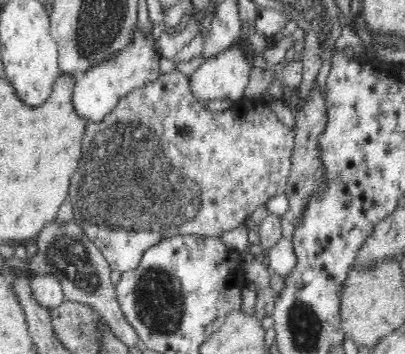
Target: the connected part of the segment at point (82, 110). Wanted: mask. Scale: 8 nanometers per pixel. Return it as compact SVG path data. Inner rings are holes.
M132 30L128 41L130 42L122 50L118 50L116 54L111 54L111 57L98 61L91 65L90 68L84 69L83 72L78 72L74 76L74 109L77 110L78 114L81 114L82 118L86 118L87 124L102 121L127 93L149 83L161 74L159 67L160 56L154 50L150 50L150 48L154 48L154 40L152 38L146 40L140 34L140 30L136 30L136 32Z

